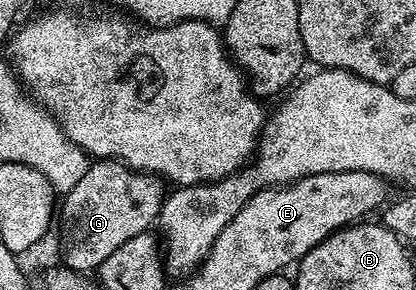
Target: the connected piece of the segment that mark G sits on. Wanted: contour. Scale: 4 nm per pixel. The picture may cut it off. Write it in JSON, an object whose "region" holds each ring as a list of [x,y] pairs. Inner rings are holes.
{"region":[[[96,159],[94,163],[88,167],[85,178],[81,178],[81,182],[77,182],[77,186],[73,186],[73,190],[69,190],[61,200],[61,216],[63,212],[63,260],[62,263],[66,267],[71,268],[74,272],[91,274],[98,269],[101,262],[105,262],[105,258],[109,258],[109,254],[113,254],[113,250],[117,250],[117,246],[125,246],[125,242],[129,242],[129,238],[137,238],[137,234],[148,231],[159,219],[159,209],[163,207],[165,199],[164,181],[160,177],[149,172],[137,172],[134,168],[127,167],[126,164],[118,160],[101,160]]]}

